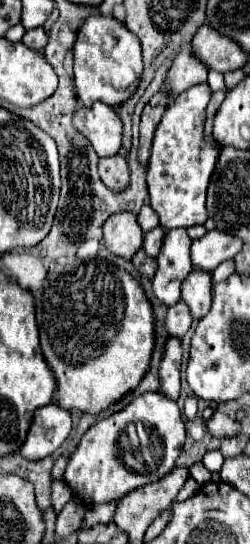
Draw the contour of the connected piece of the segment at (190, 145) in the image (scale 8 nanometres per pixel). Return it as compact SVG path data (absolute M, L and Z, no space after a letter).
M208 83L192 85L190 89L174 97L172 105L166 109L160 125L156 127L146 181L148 181L152 209L158 213L160 225L164 229L204 225L208 217L206 187L220 151L220 147L216 145L204 145L204 139L202 139L204 121L206 121L204 109L210 101L210 95L212 93Z

